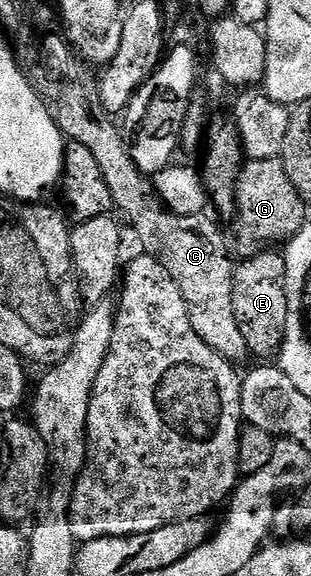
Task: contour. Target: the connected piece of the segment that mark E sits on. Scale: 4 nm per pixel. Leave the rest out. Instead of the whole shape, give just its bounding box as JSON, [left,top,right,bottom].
[233,251,288,357]

